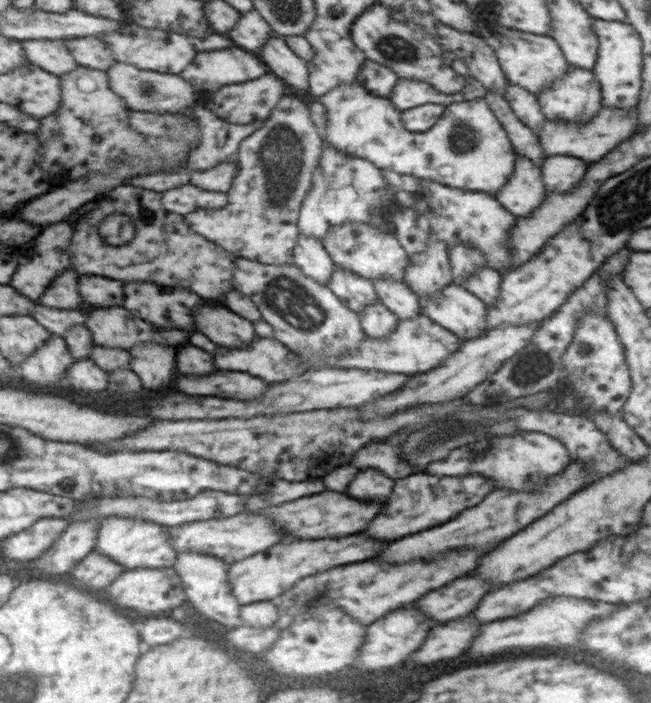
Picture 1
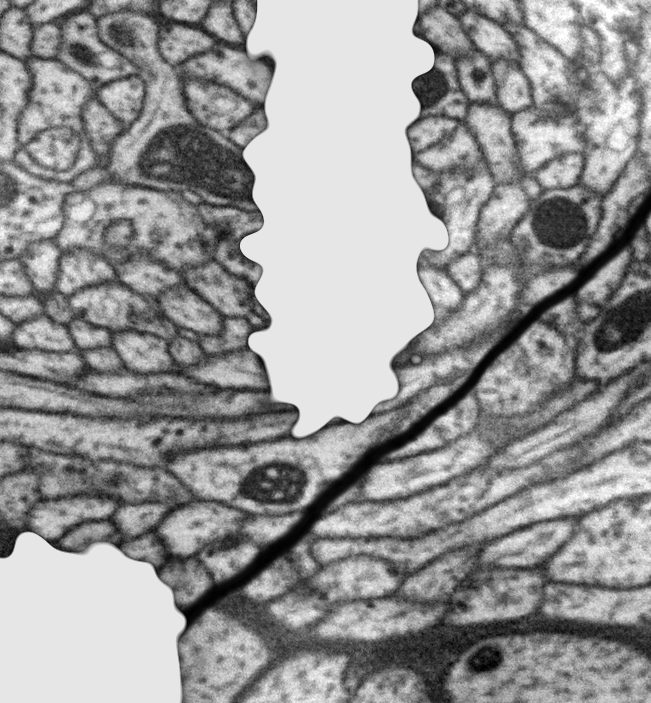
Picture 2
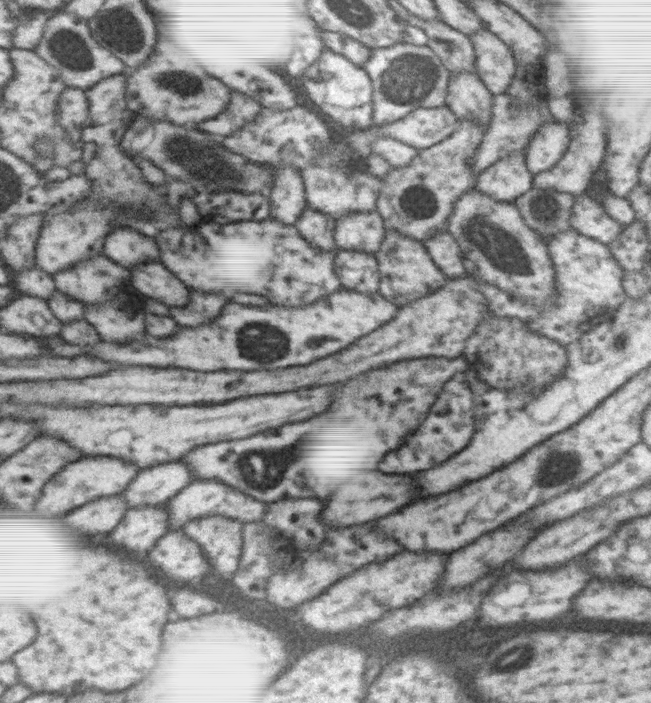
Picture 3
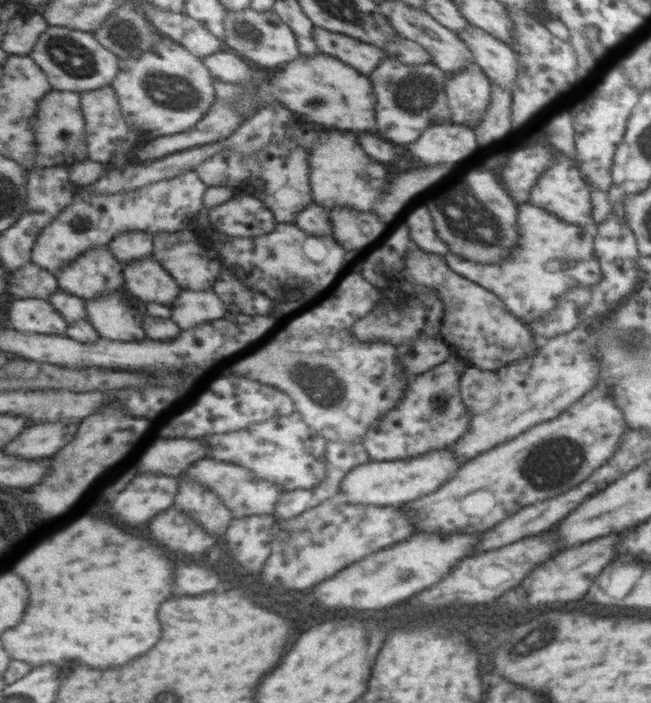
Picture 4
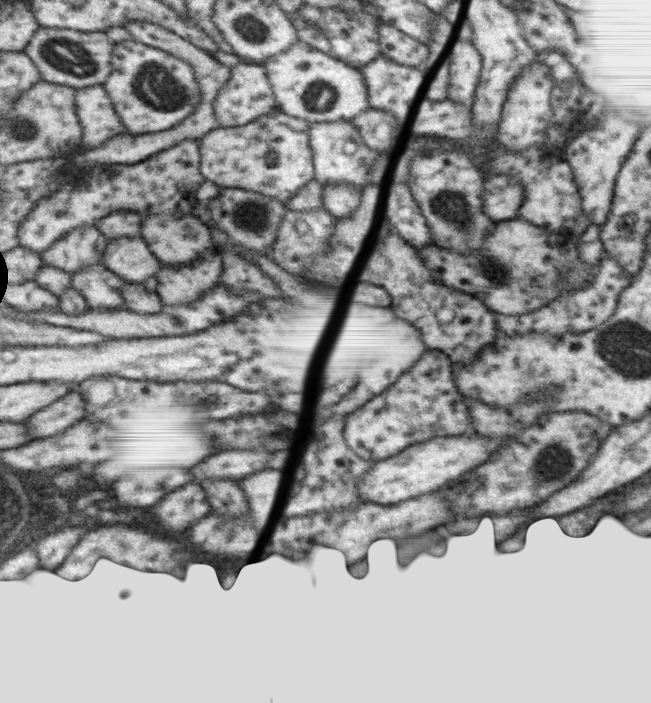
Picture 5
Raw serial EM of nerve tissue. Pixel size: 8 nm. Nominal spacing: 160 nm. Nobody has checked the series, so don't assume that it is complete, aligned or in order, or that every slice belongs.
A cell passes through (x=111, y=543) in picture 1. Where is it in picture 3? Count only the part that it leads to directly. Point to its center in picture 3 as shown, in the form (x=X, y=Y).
(x=204, y=498)

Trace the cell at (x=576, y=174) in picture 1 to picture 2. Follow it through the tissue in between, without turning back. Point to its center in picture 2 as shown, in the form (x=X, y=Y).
(x=563, y=172)

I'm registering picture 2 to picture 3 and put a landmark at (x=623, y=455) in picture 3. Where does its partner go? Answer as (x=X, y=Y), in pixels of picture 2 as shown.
(x=618, y=449)

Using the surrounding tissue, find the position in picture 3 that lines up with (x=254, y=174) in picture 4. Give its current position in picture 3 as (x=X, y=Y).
(x=247, y=166)

